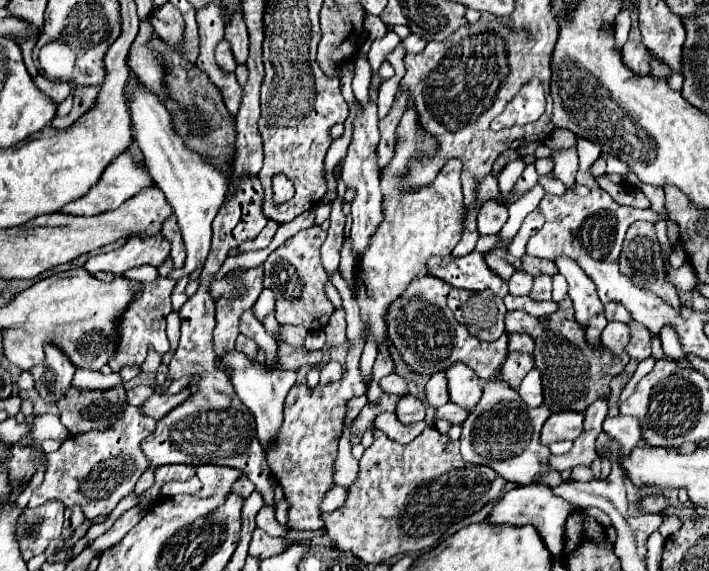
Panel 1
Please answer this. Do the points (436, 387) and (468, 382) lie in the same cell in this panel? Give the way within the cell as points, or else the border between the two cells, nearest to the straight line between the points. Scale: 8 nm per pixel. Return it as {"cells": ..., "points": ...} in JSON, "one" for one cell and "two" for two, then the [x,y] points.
{"cells":"two","points":[[445,372],[450,394],[450,401]]}

